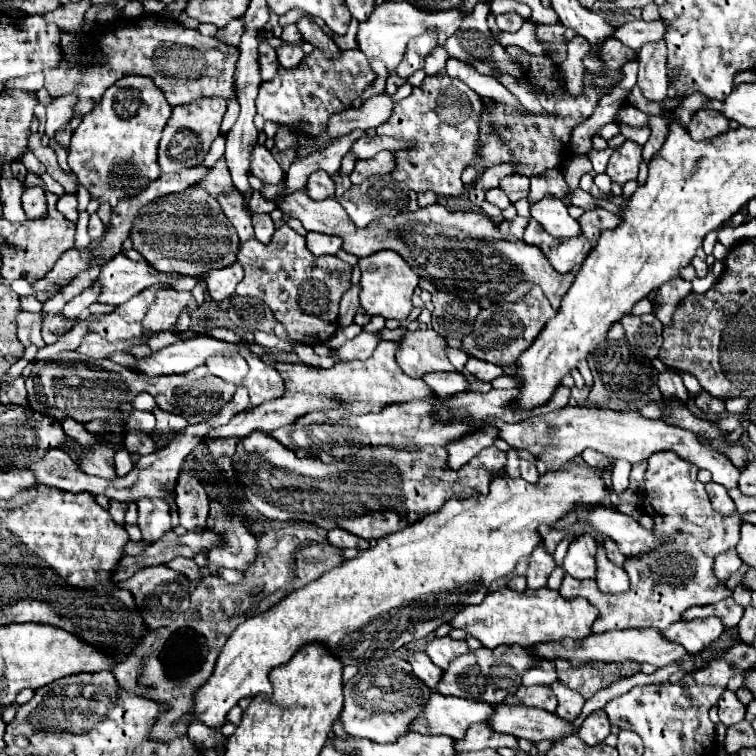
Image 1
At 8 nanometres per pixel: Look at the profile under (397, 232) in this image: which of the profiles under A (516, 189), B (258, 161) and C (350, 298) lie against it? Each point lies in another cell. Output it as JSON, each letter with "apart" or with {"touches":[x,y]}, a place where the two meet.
{"A":"apart","B":{"touches":[274,183]},"C":"apart"}

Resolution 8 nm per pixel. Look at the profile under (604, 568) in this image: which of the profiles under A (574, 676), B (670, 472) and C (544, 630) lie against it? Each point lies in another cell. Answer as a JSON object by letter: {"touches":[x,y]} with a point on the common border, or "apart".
{"A":"apart","B":{"touches":[612,593]},"C":"apart"}

